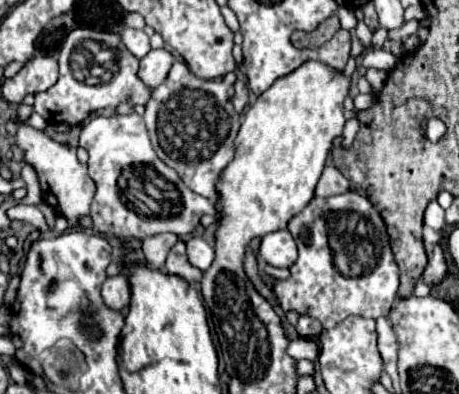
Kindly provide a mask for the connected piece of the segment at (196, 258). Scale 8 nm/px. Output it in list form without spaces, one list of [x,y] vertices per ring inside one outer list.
[[[193,236],[193,238],[187,240],[187,256],[189,256],[189,262],[195,268],[205,272],[211,266],[211,262],[215,258],[215,252],[213,252],[213,248],[203,238]]]

